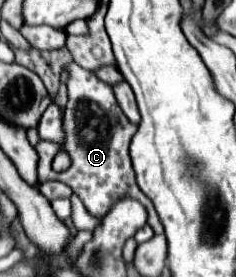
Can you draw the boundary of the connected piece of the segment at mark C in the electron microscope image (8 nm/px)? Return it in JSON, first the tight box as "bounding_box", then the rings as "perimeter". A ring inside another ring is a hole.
{"bounding_box":[35,63,163,233],"perimeter":[[[71,63],[67,71],[69,71],[69,81],[67,81],[69,101],[63,111],[65,139],[61,145],[51,141],[41,141],[35,145],[35,151],[39,157],[39,165],[37,165],[39,183],[55,179],[69,185],[73,193],[83,201],[87,211],[95,217],[105,217],[119,199],[125,199],[125,197],[137,199],[139,203],[145,205],[149,213],[149,225],[153,227],[153,231],[163,233],[163,225],[157,217],[157,211],[151,199],[145,197],[145,193],[135,183],[135,171],[129,157],[129,143],[133,133],[137,131],[137,125],[127,121],[127,117],[119,109],[117,99],[111,91],[111,85],[103,83],[95,73],[79,67],[77,63]],[[59,151],[65,151],[71,159],[69,169],[61,173],[53,171],[51,167]]]}

